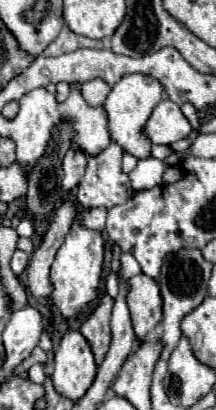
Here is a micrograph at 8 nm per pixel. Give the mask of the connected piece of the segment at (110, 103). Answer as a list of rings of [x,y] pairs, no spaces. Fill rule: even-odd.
[[[127,74],[111,88],[111,92],[105,100],[105,112],[109,118],[109,132],[111,132],[113,142],[119,144],[125,152],[133,154],[139,160],[151,156],[153,142],[149,138],[145,138],[143,126],[149,120],[151,110],[159,104],[161,98],[163,98],[163,86],[159,86],[159,82],[155,82],[155,78],[147,78],[145,74]]]

